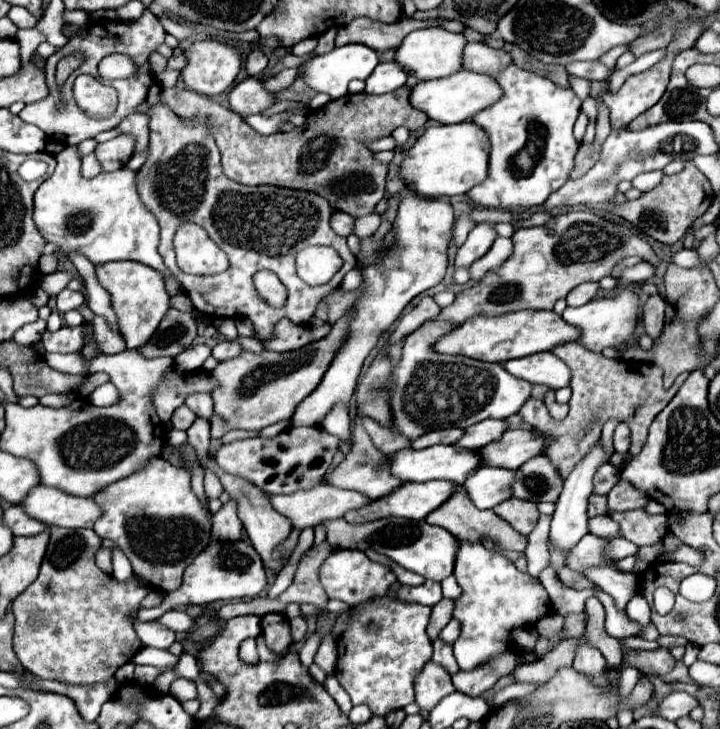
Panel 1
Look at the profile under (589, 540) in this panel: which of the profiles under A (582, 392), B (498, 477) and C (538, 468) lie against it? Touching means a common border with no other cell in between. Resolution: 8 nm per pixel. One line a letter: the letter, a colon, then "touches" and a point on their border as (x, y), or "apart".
A: apart
B: apart
C: apart

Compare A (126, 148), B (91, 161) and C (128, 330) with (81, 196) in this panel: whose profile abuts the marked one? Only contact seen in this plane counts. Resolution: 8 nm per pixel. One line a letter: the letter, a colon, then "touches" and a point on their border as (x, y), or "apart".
A: touches (113, 169)
B: touches (84, 175)
C: touches (142, 264)

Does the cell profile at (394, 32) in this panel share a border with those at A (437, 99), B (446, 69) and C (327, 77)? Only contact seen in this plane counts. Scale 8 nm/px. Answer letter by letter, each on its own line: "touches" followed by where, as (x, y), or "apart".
A: apart
B: touches (415, 30)
C: touches (358, 42)

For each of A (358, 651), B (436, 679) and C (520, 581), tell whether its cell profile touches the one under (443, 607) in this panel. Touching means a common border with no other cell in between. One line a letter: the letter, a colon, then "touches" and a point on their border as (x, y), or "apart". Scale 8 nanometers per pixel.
A: touches (427, 625)
B: apart
C: touches (453, 609)

